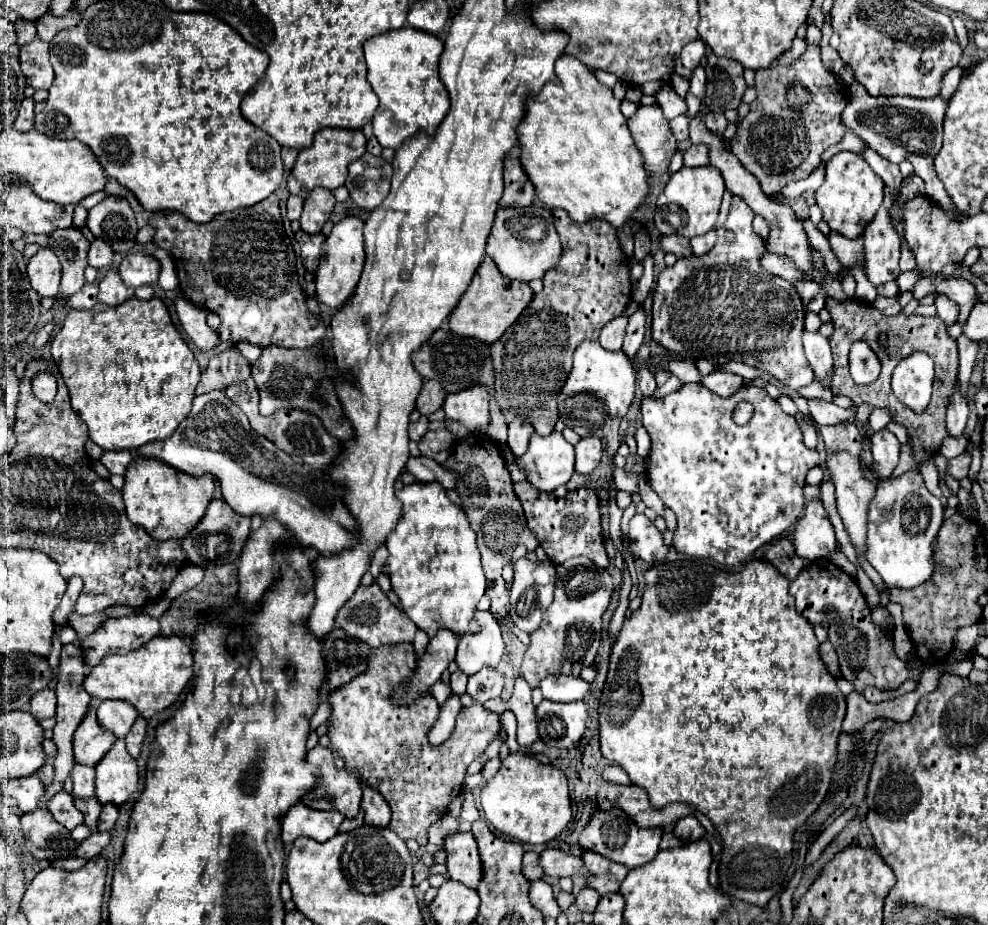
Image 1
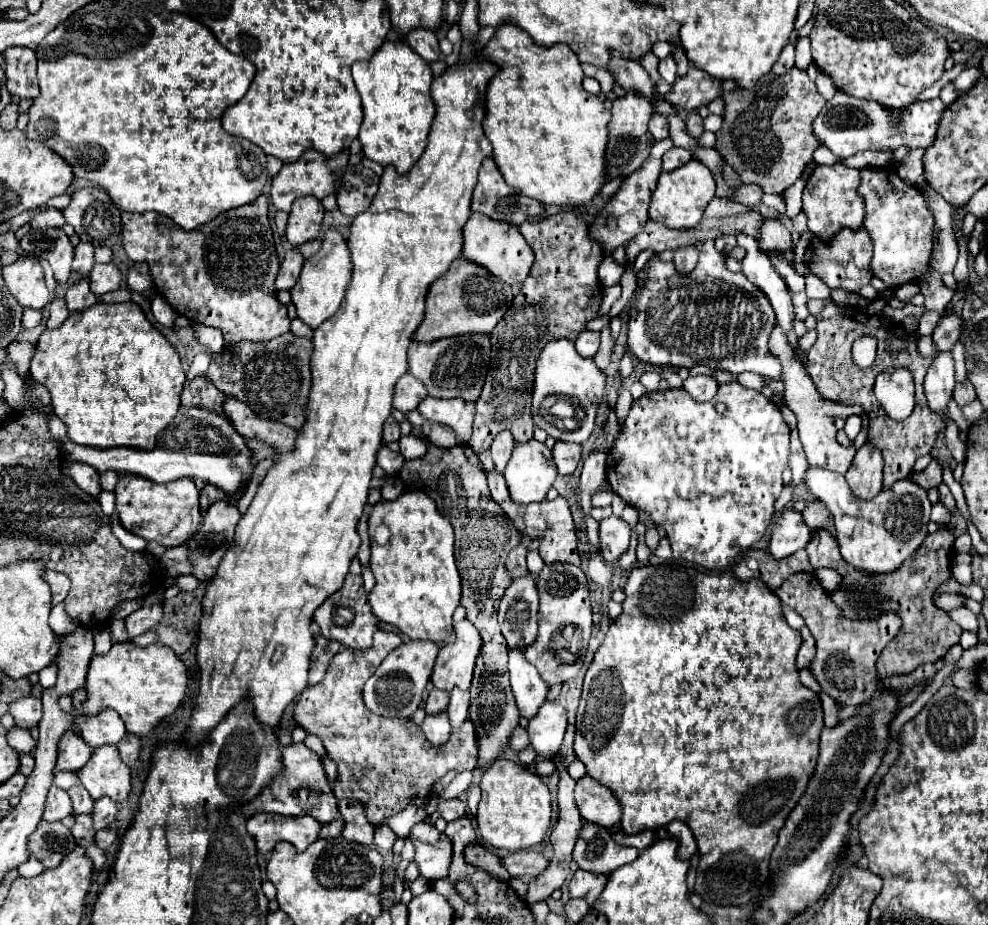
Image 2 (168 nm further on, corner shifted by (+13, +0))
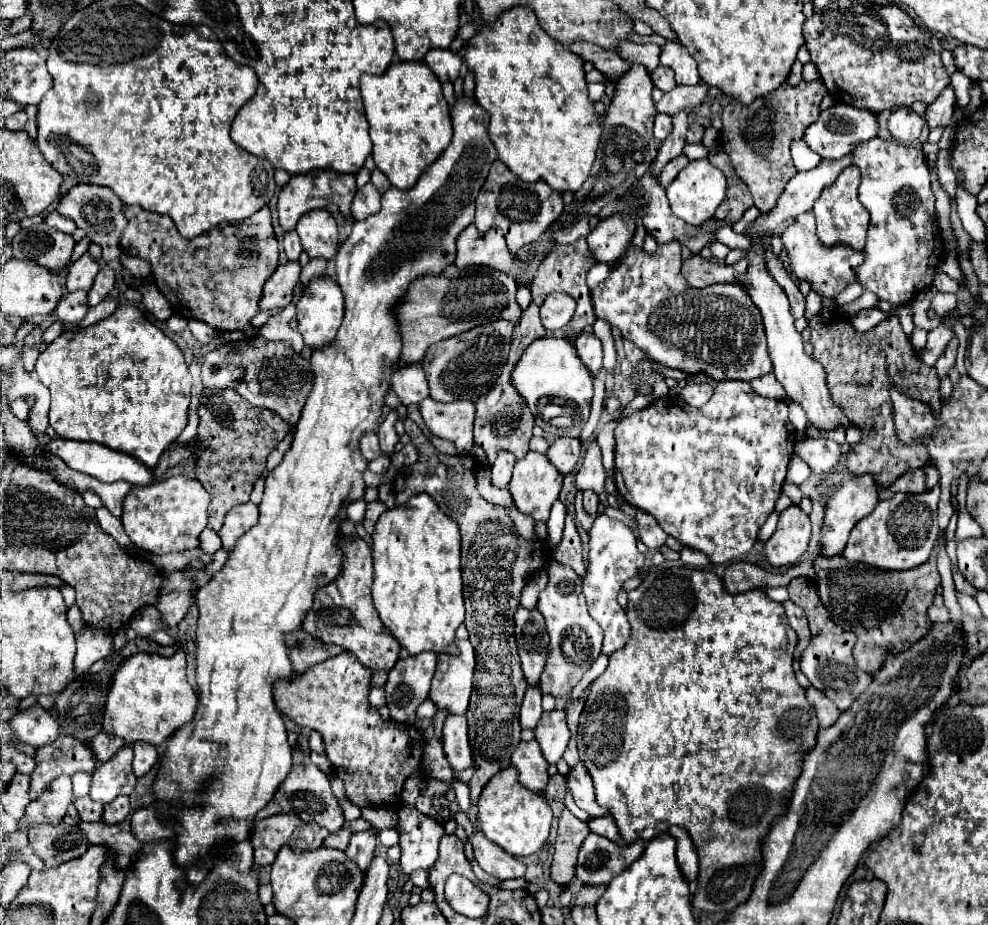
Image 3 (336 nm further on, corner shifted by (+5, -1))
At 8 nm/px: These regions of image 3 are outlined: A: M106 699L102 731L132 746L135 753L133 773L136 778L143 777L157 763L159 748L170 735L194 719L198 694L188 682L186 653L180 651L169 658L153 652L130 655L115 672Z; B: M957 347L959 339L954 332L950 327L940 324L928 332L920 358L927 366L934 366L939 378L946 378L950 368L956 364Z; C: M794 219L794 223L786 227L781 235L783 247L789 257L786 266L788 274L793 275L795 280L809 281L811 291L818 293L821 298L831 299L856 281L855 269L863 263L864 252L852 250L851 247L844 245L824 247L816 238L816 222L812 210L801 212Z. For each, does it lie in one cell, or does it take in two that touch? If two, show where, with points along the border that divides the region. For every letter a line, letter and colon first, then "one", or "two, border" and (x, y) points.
A: two, border (131, 745), (137, 741), (143, 741), (159, 747)
B: two, border (954, 335), (934, 362), (934, 366)
C: one

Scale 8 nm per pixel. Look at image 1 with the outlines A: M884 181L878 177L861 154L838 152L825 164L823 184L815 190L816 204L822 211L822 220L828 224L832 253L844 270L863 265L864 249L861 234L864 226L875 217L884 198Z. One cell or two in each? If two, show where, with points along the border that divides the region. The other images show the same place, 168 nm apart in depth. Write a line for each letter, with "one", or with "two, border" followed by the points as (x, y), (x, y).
A: two, border (831, 233), (840, 233), (850, 239), (860, 237)

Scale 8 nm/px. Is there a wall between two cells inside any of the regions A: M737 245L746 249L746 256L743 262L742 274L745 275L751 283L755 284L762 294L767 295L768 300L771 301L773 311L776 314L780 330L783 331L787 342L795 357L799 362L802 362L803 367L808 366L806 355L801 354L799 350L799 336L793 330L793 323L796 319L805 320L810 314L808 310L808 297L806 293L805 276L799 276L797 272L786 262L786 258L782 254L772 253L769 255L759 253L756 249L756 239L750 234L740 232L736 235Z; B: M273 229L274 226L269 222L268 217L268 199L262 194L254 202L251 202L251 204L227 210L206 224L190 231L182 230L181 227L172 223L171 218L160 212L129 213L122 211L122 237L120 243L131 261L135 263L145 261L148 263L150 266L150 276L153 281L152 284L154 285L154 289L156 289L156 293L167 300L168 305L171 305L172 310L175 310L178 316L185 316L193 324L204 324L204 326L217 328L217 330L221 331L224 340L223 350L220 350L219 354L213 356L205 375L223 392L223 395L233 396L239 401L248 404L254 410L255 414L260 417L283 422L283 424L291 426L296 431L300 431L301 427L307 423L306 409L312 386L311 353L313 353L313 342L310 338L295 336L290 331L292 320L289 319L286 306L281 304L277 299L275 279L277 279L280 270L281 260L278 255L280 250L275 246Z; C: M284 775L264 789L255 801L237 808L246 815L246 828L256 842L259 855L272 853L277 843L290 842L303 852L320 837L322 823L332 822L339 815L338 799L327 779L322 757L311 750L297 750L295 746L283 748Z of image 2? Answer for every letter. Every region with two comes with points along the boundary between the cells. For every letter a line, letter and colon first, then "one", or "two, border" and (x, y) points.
A: two, border (769, 255), (770, 262), (781, 275), (788, 288), (796, 318)
B: two, border (290, 331), (265, 341), (242, 340), (236, 344), (224, 346)
C: two, border (248, 817), (260, 811), (270, 811), (282, 815), (310, 815), (321, 823)

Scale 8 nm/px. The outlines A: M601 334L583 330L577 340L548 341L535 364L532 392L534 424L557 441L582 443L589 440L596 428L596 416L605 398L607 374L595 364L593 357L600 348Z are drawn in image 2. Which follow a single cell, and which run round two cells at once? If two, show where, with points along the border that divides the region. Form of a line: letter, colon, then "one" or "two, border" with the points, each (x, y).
A: two, border (574, 341), (574, 348), (581, 355), (592, 358)

